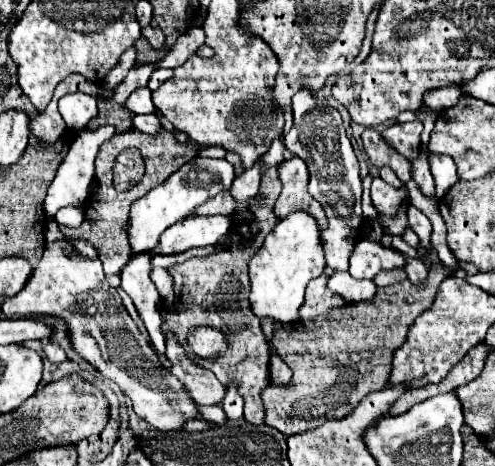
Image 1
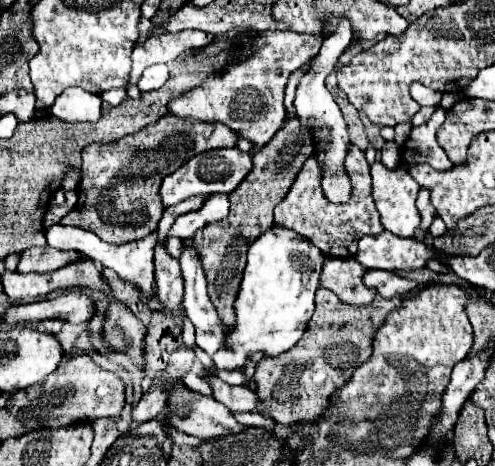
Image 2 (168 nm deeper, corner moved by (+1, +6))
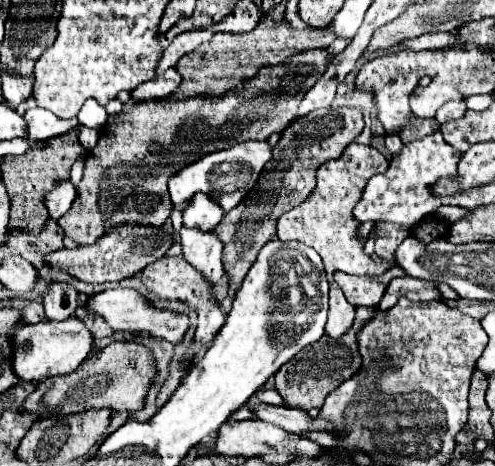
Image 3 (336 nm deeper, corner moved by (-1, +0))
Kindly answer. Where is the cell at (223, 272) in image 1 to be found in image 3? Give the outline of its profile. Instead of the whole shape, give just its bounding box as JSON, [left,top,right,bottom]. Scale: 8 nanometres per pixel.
[212,107,364,289]

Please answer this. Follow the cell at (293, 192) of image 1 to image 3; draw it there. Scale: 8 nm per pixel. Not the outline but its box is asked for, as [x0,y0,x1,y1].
[276,143,410,339]

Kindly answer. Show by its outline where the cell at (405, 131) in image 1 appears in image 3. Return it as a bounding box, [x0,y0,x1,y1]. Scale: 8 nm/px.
[434,101,466,125]

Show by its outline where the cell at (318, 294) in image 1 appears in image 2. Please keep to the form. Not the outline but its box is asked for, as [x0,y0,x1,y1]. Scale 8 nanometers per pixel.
[320,257,376,305]

